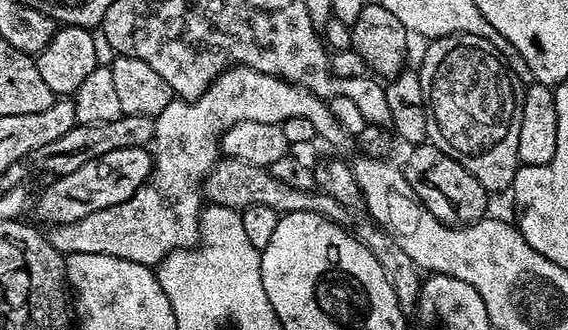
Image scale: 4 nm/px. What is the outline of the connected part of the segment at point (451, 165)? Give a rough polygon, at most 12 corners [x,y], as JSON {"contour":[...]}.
{"contour":[[436,145],[402,166],[415,197],[439,221],[482,221],[489,194]]}

